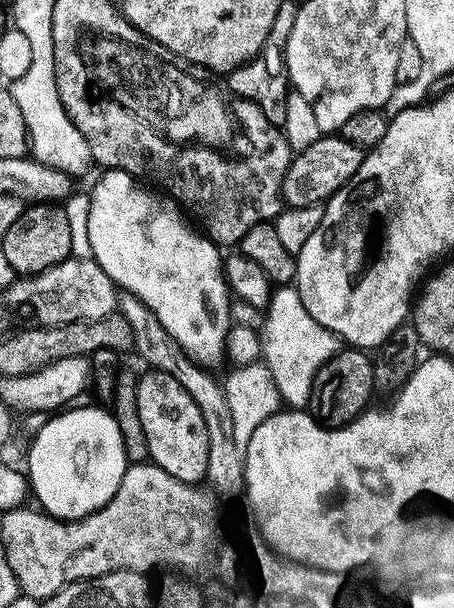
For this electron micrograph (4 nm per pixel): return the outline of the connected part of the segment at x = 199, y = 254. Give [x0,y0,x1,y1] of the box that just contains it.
[85,170,231,368]

